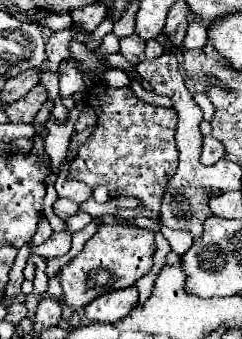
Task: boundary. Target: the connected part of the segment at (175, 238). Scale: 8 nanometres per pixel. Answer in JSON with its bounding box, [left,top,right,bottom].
[162,226,192,256]

